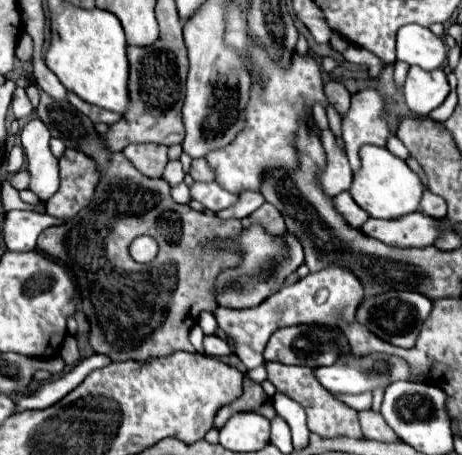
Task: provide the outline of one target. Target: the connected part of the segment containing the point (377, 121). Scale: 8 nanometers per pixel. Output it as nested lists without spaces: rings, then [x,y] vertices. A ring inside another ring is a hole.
[[[369,88],[351,96],[351,110],[342,119],[341,138],[353,172],[361,166],[359,162],[361,144],[385,146],[387,136],[391,136],[383,114],[385,114],[385,104],[377,90]]]

